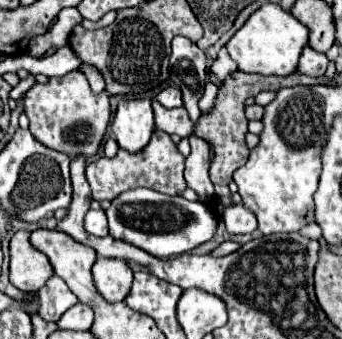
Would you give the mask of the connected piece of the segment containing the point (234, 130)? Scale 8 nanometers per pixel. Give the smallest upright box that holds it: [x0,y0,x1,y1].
[195,71,317,185]

